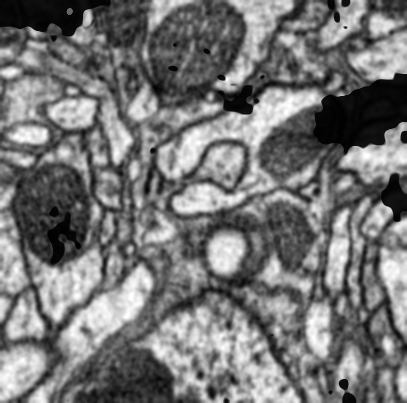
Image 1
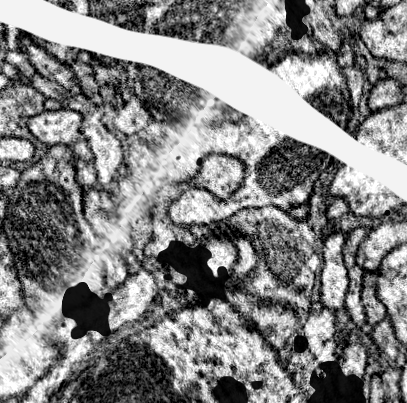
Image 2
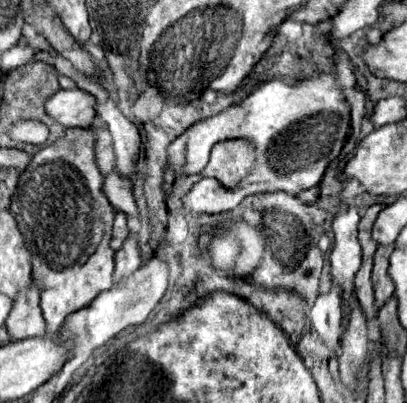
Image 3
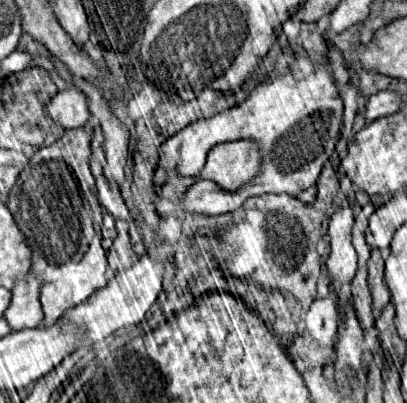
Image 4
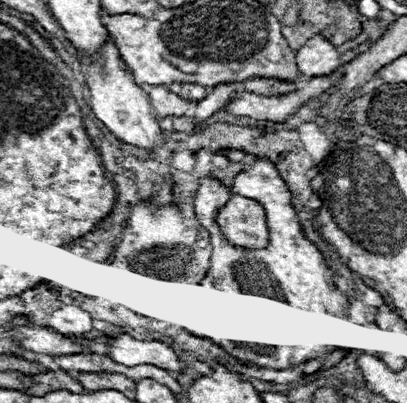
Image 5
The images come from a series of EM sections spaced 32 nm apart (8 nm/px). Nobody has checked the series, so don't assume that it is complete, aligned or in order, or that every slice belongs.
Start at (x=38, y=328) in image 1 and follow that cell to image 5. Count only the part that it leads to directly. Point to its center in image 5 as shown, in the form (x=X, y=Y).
(x=139, y=0)

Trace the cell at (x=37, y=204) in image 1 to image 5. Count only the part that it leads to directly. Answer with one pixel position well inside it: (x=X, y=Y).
(x=225, y=34)

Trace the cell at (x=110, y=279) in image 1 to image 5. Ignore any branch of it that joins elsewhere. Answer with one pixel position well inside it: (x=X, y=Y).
(x=164, y=104)

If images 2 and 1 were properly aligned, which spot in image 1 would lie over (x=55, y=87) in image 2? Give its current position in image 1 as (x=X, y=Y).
(x=73, y=72)

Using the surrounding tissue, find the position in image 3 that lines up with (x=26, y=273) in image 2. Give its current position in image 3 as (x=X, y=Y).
(x=35, y=254)

